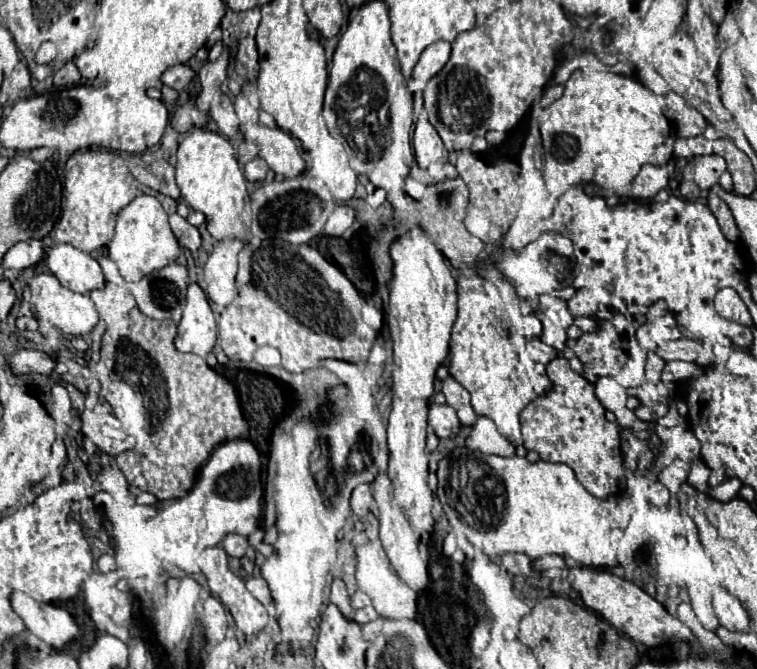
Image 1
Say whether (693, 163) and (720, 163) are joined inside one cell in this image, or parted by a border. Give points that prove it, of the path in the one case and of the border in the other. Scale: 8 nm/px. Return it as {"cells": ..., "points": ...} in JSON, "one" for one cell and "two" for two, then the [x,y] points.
{"cells":"one","points":[[706,161]]}

